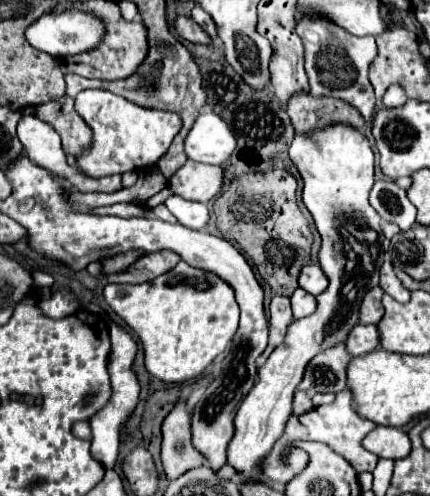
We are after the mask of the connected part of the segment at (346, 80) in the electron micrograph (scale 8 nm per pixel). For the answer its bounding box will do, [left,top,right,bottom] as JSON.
[296,18,376,122]

